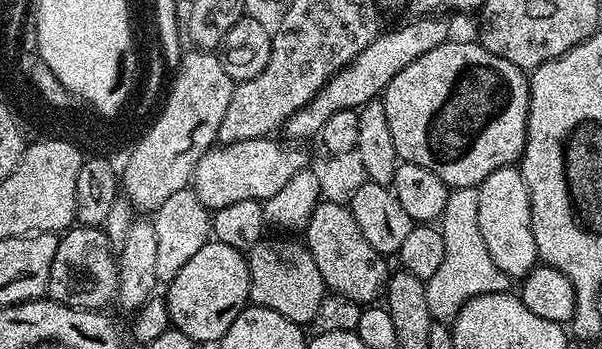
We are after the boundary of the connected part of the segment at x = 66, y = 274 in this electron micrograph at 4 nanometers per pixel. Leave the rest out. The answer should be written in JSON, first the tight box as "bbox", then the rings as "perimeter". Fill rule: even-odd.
{"bbox":[47,226,119,311],"perimeter":[[[72,226],[59,235],[57,253],[49,268],[47,295],[53,301],[76,307],[78,311],[107,309],[119,293],[119,260],[102,227]]]}

